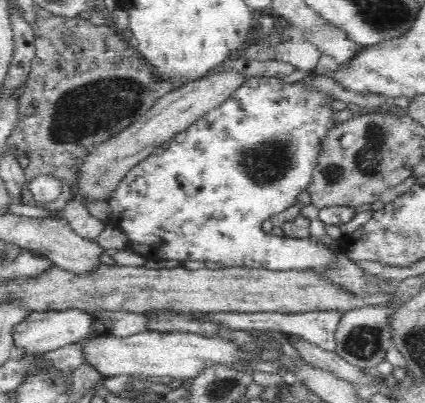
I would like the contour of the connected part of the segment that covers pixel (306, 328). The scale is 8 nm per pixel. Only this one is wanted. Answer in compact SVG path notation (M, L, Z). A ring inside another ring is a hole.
M309 311L297 314L282 314L278 312L262 312L262 313L210 313L204 314L222 320L232 327L244 329L246 331L270 330L272 332L279 332L280 334L290 334L298 337L303 337L306 340L312 341L316 345L322 347L326 351L336 352L338 349L338 342L336 342L336 333L338 333L338 325L342 321L342 316L339 313L332 311Z

